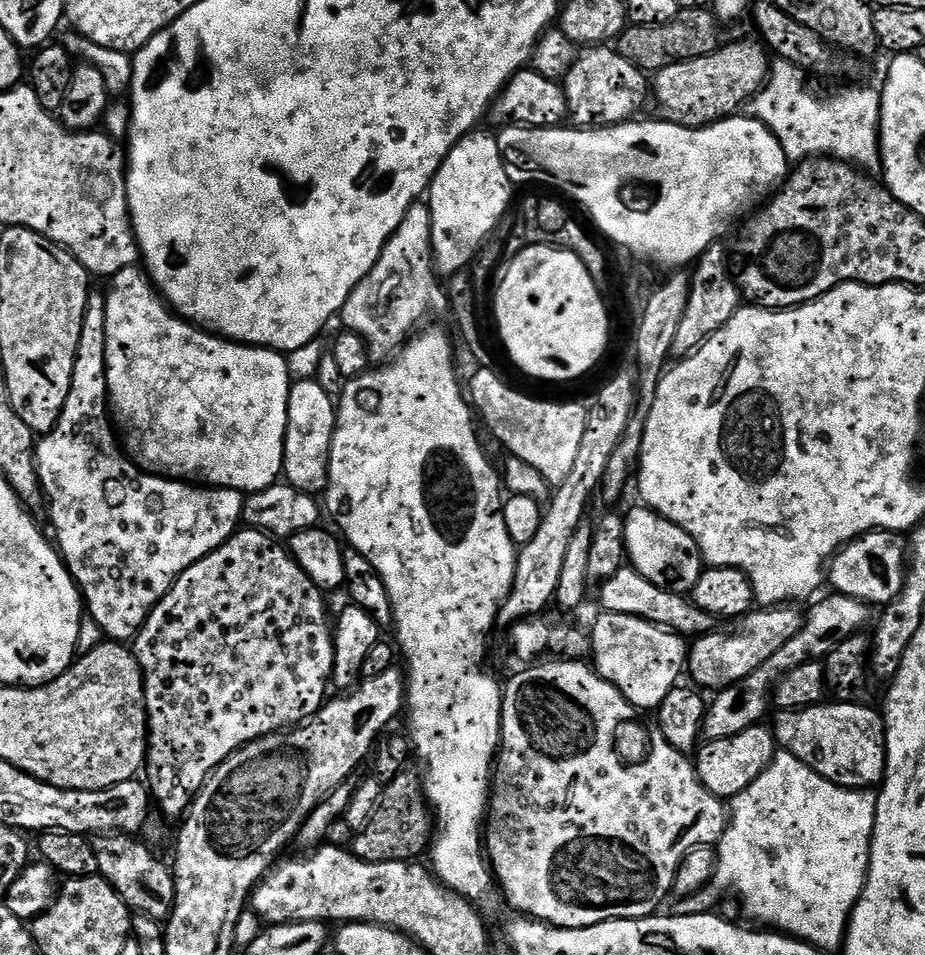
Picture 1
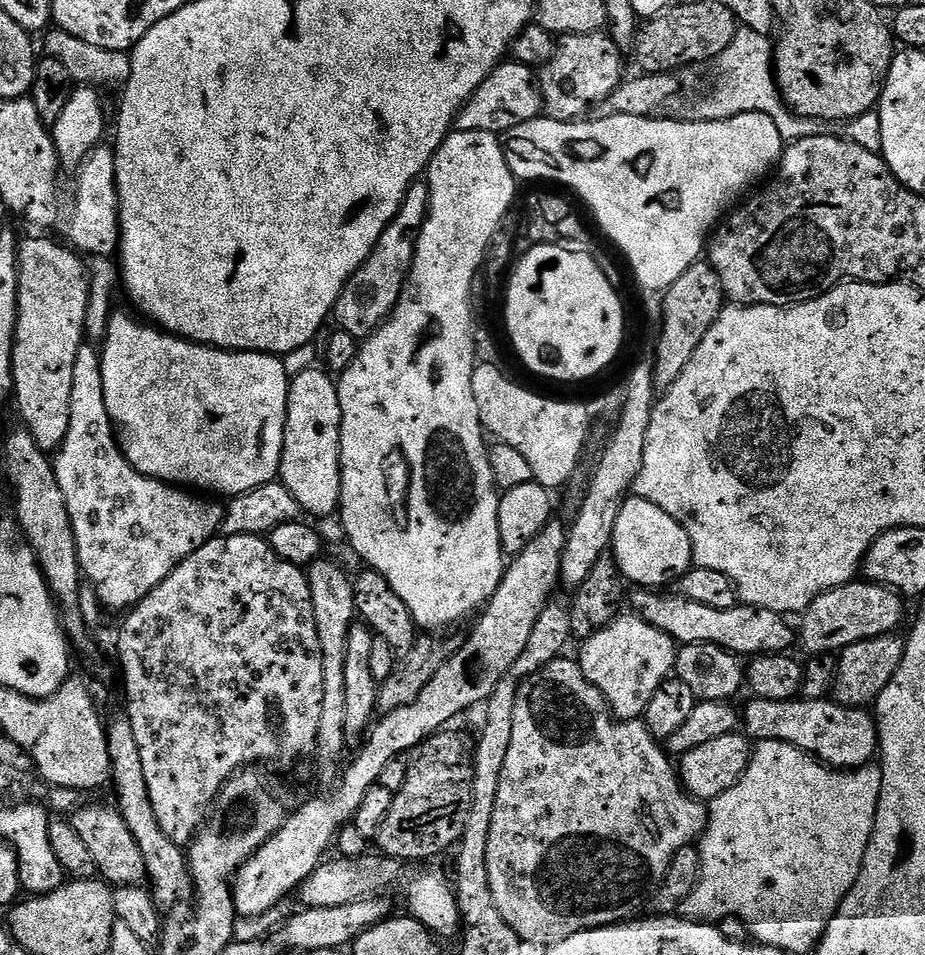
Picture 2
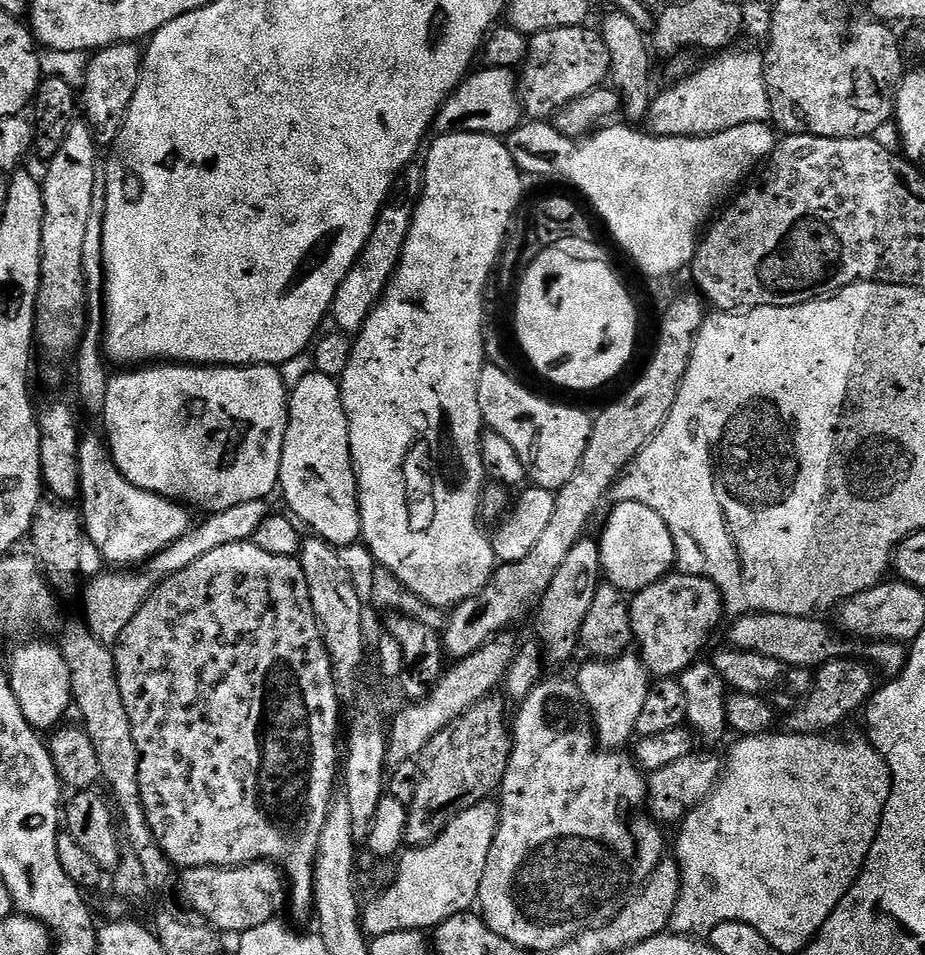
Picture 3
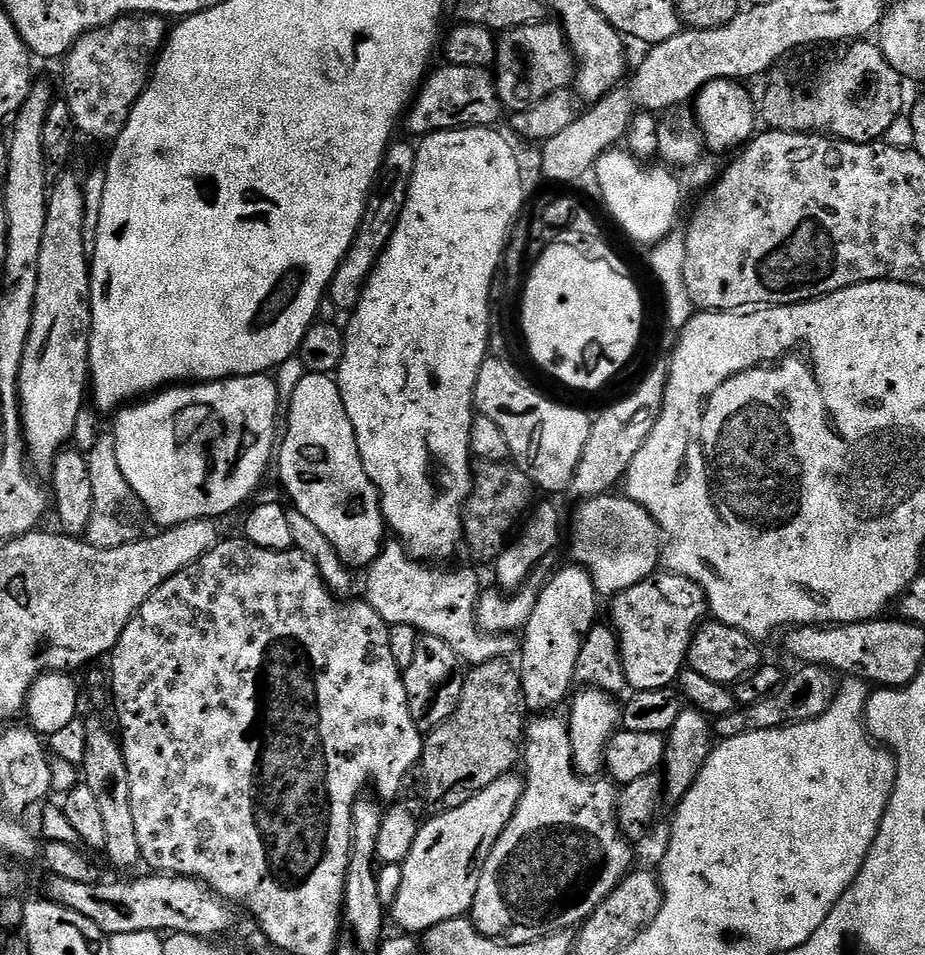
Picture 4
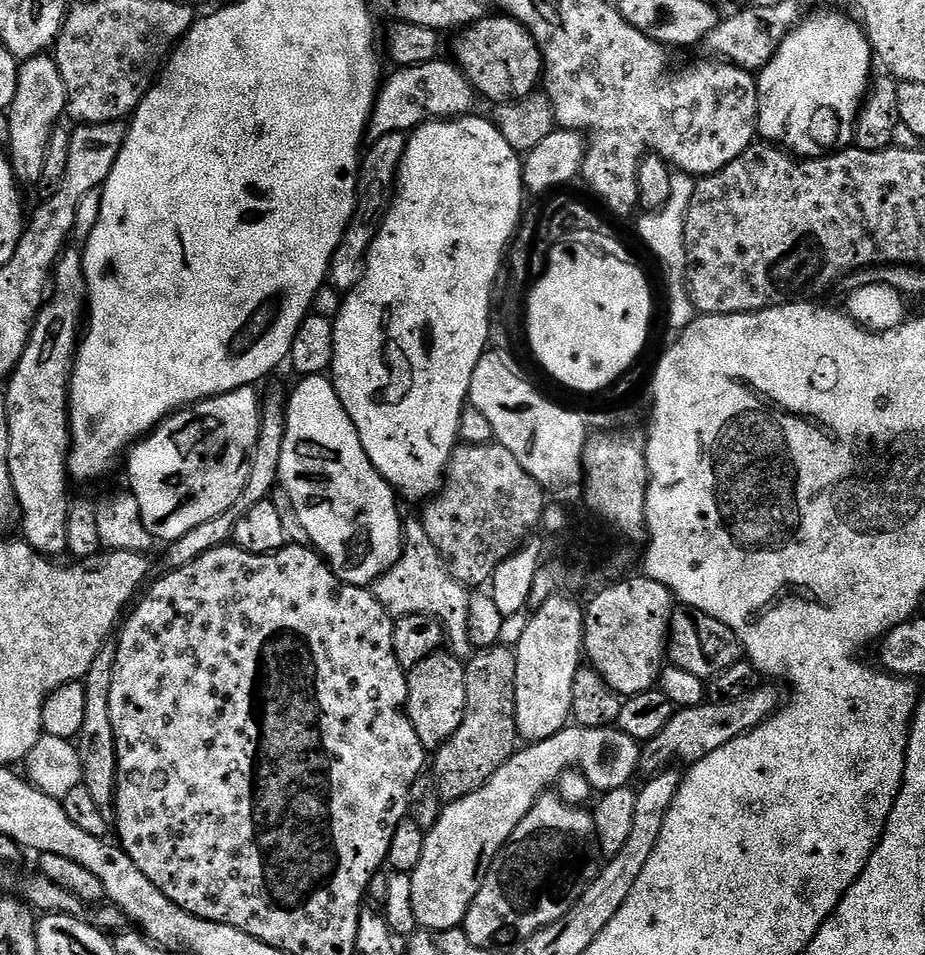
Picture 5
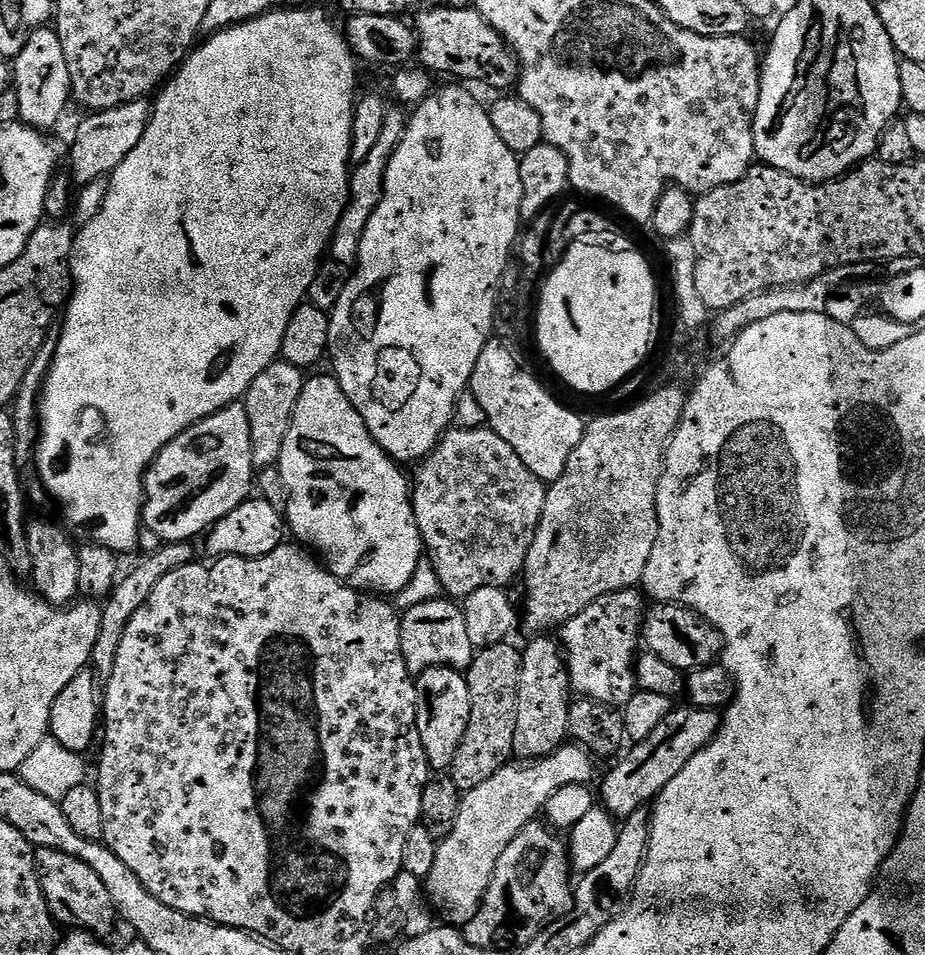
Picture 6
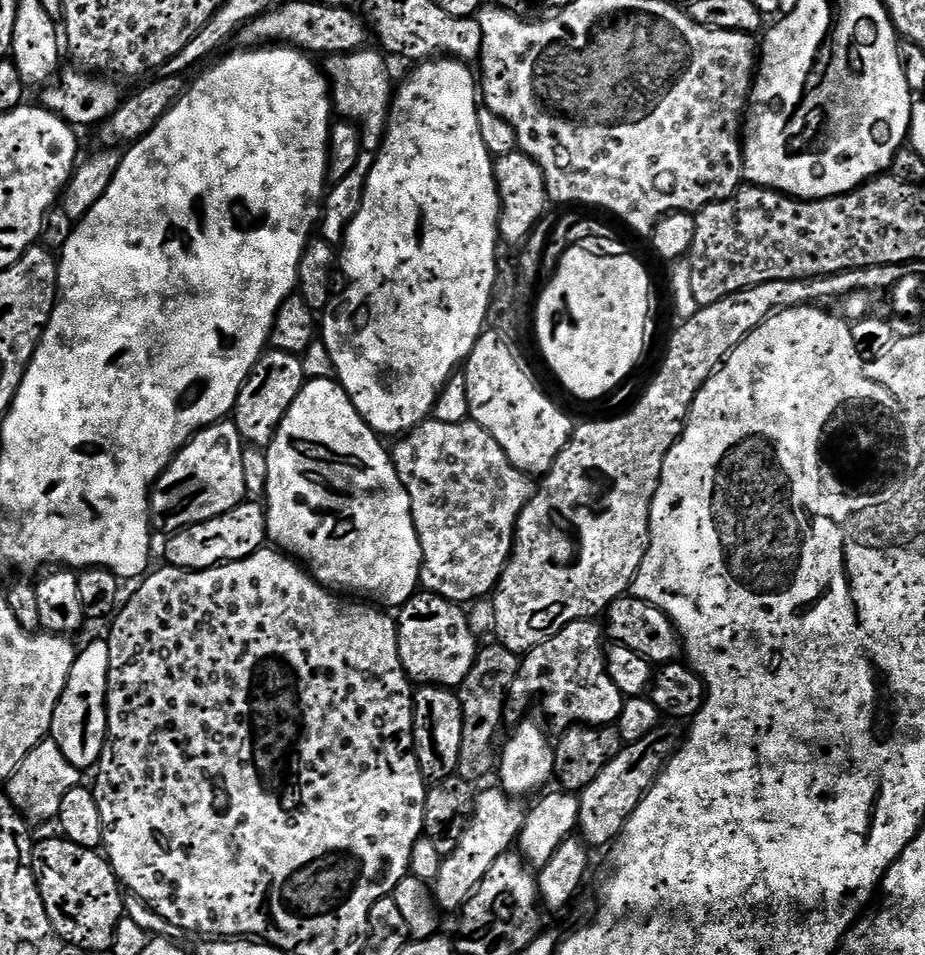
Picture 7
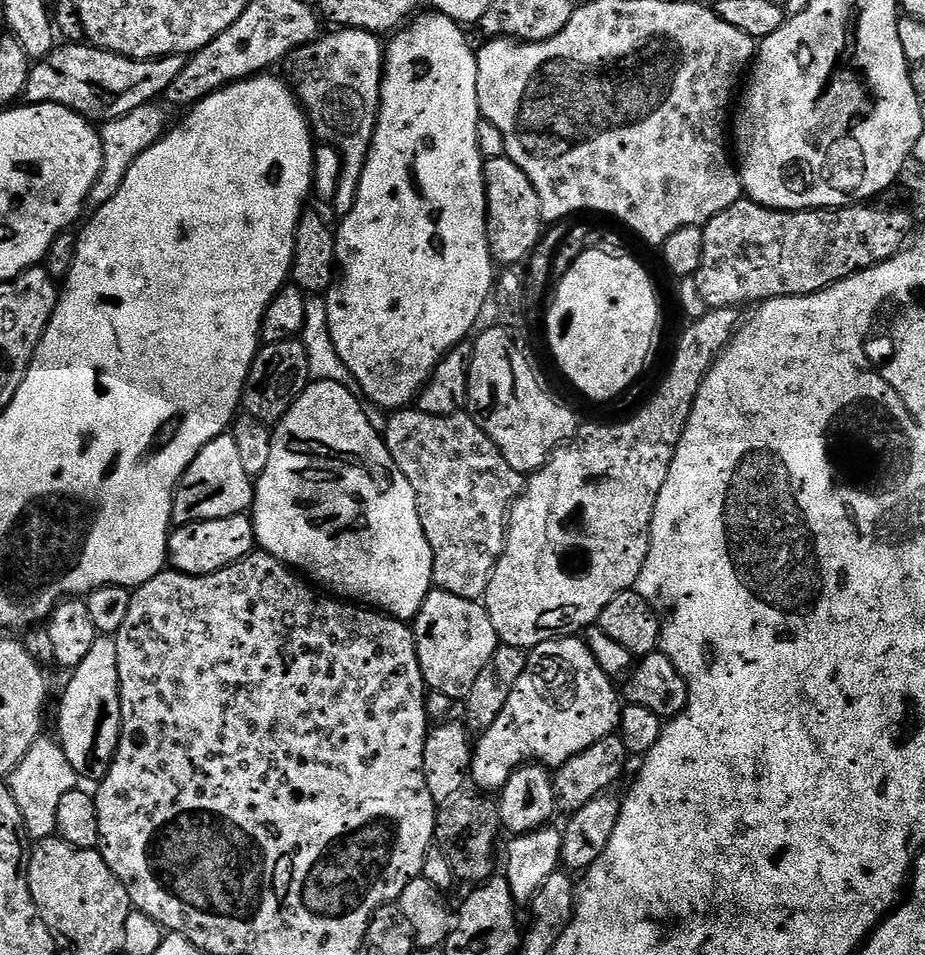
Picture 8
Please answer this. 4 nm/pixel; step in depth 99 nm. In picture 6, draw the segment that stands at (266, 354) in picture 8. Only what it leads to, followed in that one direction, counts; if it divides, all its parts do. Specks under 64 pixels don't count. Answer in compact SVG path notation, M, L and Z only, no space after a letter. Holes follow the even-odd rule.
M278 358L248 388L242 397L246 418L250 422L250 446L252 447L252 467L271 468L279 465L282 446L292 425L292 415L298 406L298 398L304 389L305 373L298 366Z

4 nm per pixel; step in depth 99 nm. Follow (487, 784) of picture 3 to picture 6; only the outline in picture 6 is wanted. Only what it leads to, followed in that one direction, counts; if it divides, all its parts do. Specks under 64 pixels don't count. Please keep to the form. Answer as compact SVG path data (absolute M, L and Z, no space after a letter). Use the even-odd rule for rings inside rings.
M511 642L481 648L472 657L471 666L466 669L470 686L470 722L466 734L462 734L462 746L450 769L450 779L461 793L482 786L486 778L494 778L513 759L515 702L518 698L522 652Z

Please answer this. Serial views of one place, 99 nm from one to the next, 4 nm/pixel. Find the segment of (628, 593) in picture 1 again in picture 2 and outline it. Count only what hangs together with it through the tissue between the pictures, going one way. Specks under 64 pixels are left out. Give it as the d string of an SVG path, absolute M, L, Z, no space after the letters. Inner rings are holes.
M636 590L630 596L631 611L650 626L662 630L677 645L713 644L741 658L755 658L769 654L784 654L794 644L794 632L788 629L783 615L774 610L755 608L740 602L734 608L702 606L687 598L663 600L656 590Z

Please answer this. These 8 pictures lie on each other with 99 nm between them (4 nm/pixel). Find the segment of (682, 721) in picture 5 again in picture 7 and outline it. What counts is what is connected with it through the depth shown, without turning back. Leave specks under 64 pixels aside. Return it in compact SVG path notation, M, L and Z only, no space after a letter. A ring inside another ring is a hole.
M661 723L659 728L646 734L646 738L638 738L638 742L625 744L620 753L604 767L602 774L598 774L598 778L594 778L594 782L590 782L590 786L579 793L578 832L589 849L595 850L603 844L611 845L620 837L630 814L634 814L642 798L656 785L660 772L669 758L678 751L685 736L685 729L679 723Z

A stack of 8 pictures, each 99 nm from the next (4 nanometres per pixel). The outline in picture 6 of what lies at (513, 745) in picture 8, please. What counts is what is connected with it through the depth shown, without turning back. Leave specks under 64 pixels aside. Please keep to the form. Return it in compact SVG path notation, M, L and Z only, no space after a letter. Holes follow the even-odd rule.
M636 588L611 592L603 600L586 606L586 610L567 620L559 629L558 640L566 657L570 688L577 697L607 706L623 706L637 691L634 661L642 640L646 611L643 599L645 597Z

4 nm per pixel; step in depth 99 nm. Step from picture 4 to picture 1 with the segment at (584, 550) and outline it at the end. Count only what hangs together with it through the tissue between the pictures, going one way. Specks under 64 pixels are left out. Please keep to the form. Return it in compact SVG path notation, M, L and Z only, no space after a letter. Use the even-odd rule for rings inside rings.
M639 506L625 517L624 529L629 561L640 574L660 589L689 595L696 589L704 569L703 556L694 538L676 523L657 515L646 506Z

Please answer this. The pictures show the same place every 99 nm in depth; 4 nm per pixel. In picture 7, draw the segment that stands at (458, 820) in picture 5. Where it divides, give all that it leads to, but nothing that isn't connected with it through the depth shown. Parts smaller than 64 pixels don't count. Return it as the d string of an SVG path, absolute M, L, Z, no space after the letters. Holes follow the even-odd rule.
M493 786L477 795L476 814L468 821L468 827L464 829L456 849L445 855L442 870L438 870L438 878L434 881L437 905L445 913L459 913L482 882L482 878L486 878L486 870L490 870L498 857L517 843L525 815L525 805L519 799L508 796L499 787Z

